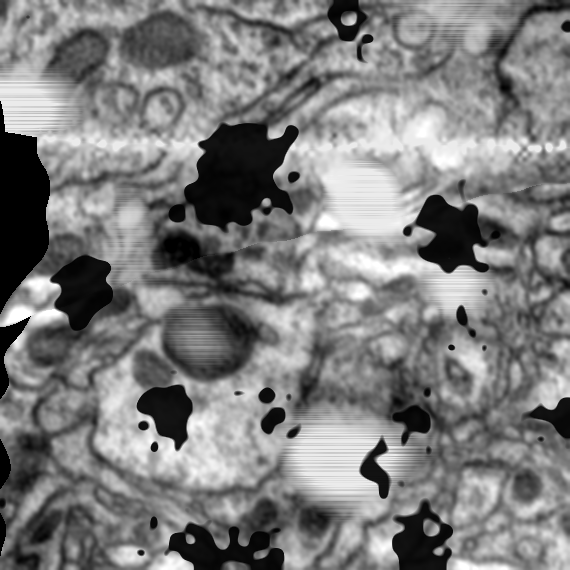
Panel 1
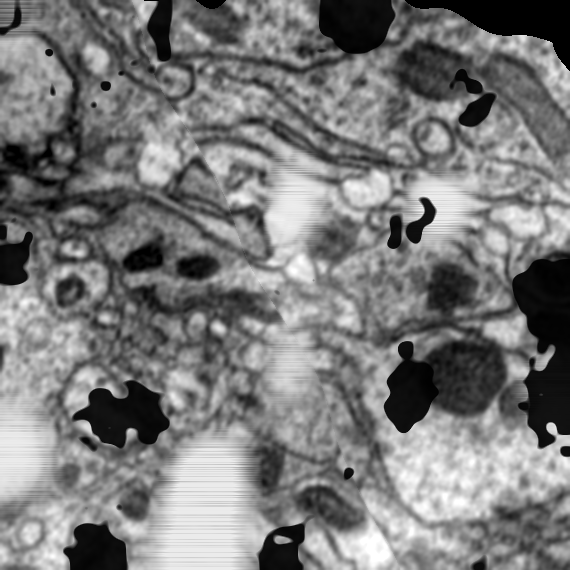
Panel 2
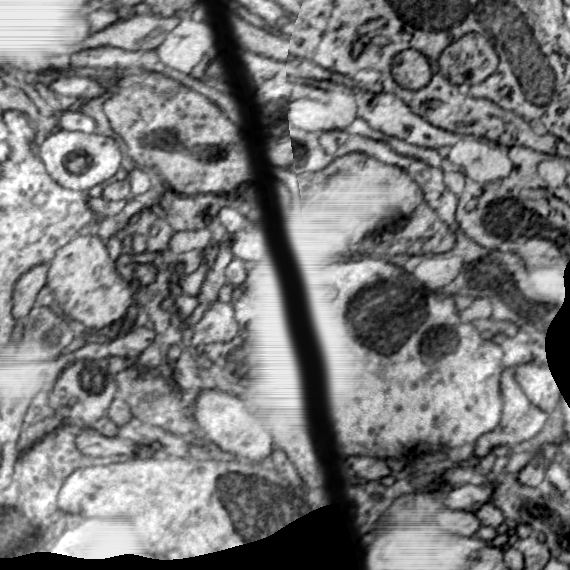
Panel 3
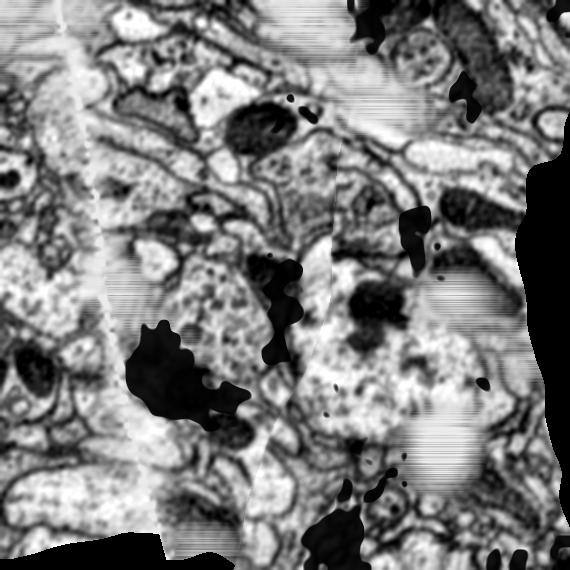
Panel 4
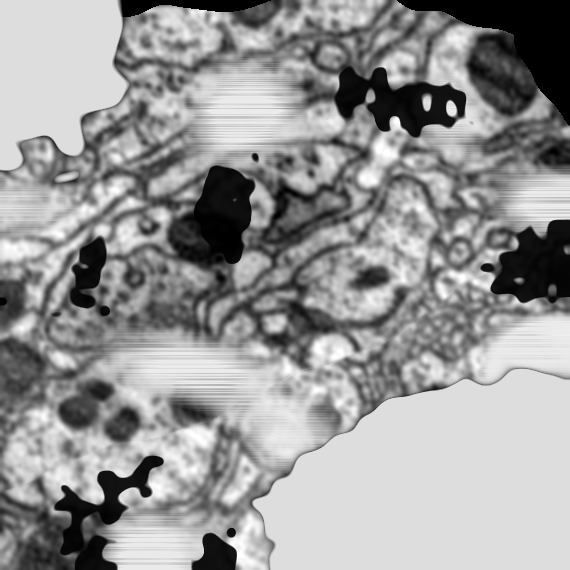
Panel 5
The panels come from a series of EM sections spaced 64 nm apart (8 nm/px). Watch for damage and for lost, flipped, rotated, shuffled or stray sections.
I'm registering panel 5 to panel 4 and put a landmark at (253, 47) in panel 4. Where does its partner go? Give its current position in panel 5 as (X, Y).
(204, 155)

